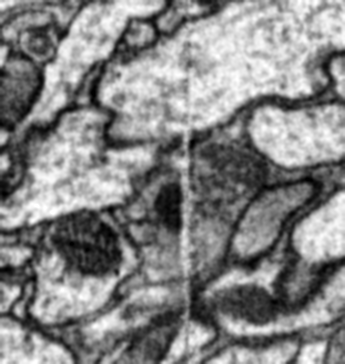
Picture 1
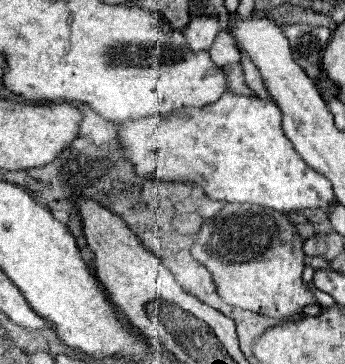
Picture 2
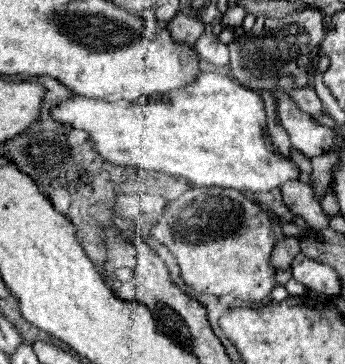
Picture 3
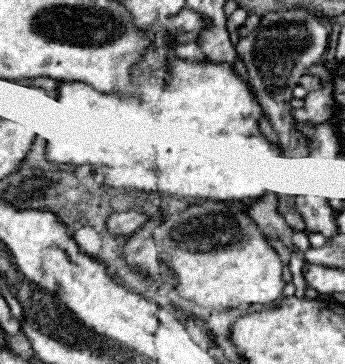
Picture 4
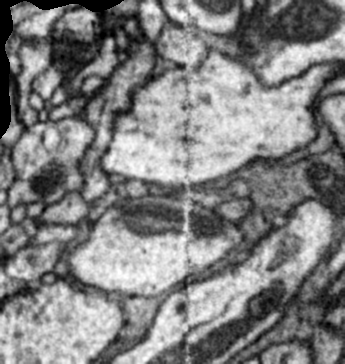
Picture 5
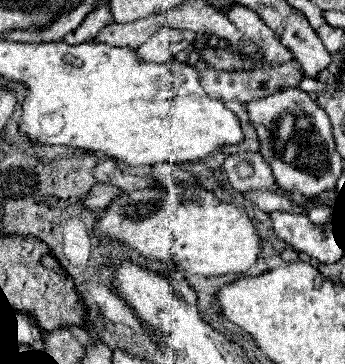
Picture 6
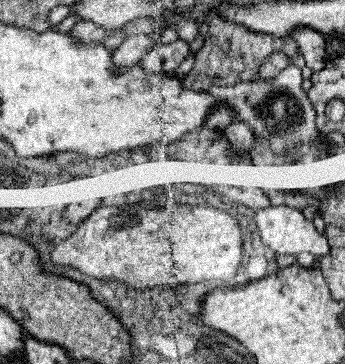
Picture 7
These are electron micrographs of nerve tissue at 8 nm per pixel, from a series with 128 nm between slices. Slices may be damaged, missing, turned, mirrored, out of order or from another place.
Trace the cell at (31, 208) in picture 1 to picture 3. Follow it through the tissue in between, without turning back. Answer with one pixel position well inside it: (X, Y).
(215, 132)

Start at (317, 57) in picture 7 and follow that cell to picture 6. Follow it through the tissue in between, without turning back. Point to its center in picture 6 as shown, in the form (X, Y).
(294, 32)

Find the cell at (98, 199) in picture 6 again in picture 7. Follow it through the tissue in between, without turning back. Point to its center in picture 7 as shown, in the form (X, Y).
(82, 206)

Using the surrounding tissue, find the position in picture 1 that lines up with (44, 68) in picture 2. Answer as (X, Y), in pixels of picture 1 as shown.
(300, 68)

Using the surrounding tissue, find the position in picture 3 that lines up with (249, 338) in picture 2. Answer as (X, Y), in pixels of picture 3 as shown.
(224, 330)

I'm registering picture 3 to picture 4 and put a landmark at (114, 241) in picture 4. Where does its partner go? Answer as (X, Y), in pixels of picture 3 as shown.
(97, 218)

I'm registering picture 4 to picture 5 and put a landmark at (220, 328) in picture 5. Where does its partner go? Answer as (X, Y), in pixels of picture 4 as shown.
(122, 336)

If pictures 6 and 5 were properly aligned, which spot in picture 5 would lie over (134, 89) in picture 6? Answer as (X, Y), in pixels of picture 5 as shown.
(222, 102)

